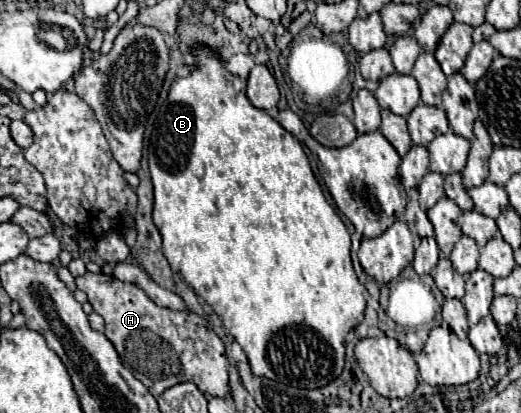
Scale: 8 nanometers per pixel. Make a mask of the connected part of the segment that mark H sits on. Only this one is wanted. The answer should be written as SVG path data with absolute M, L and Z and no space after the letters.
M83 274L75 278L77 288L83 290L97 314L105 320L105 336L113 342L123 366L141 380L153 396L163 394L177 382L199 376L209 396L227 396L227 356L221 338L213 332L209 322L189 310L169 310L157 306L141 288L125 284L109 274Z

